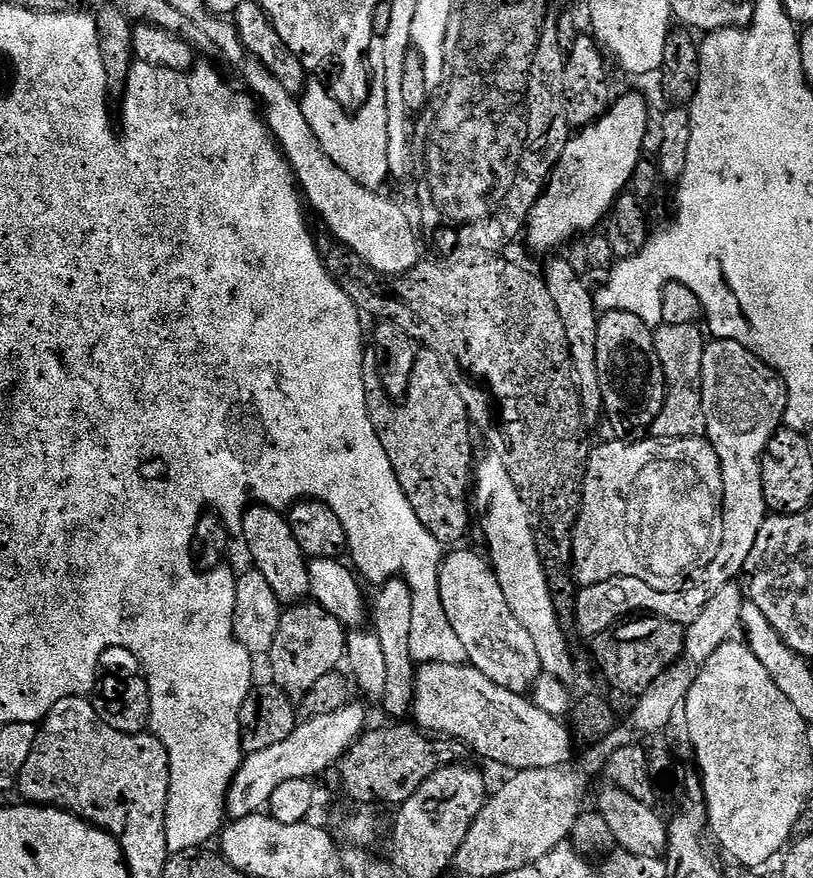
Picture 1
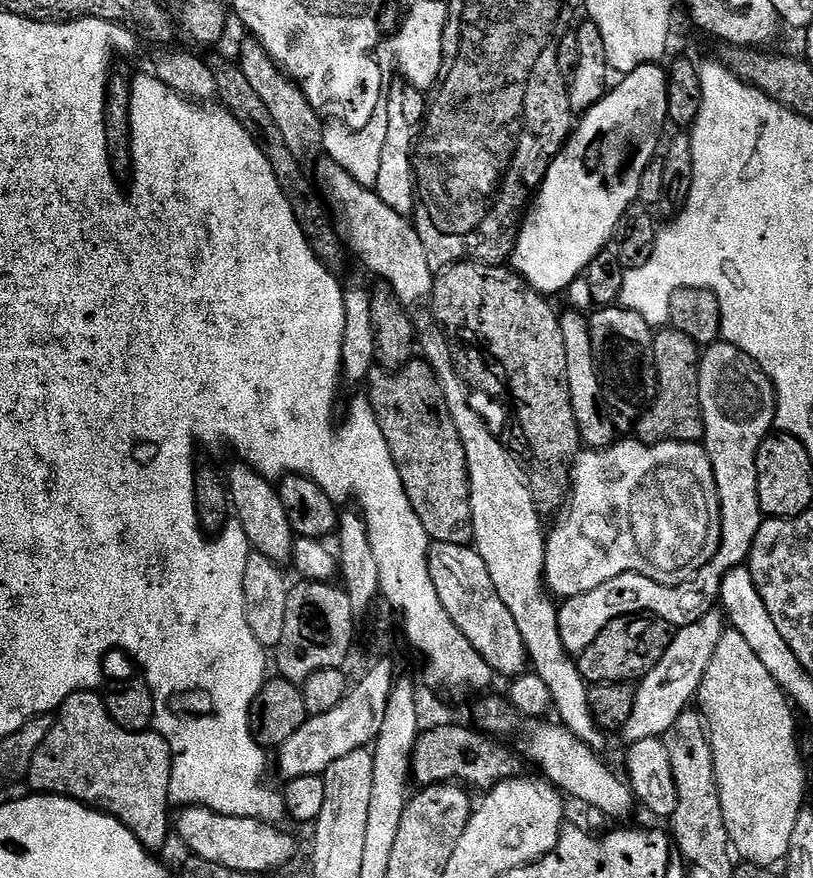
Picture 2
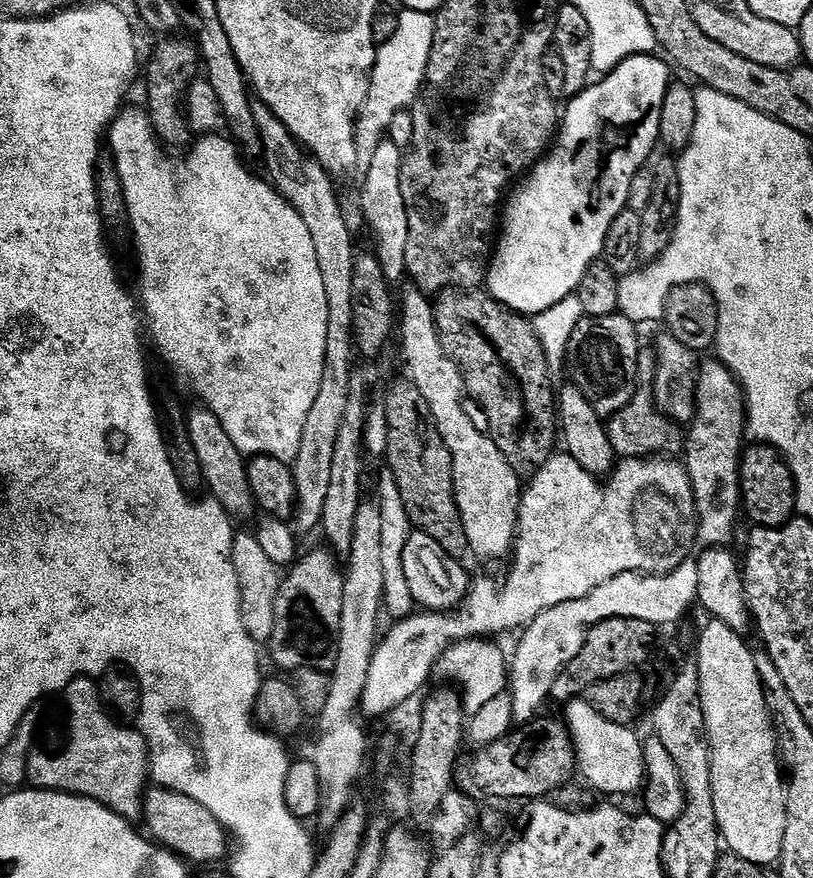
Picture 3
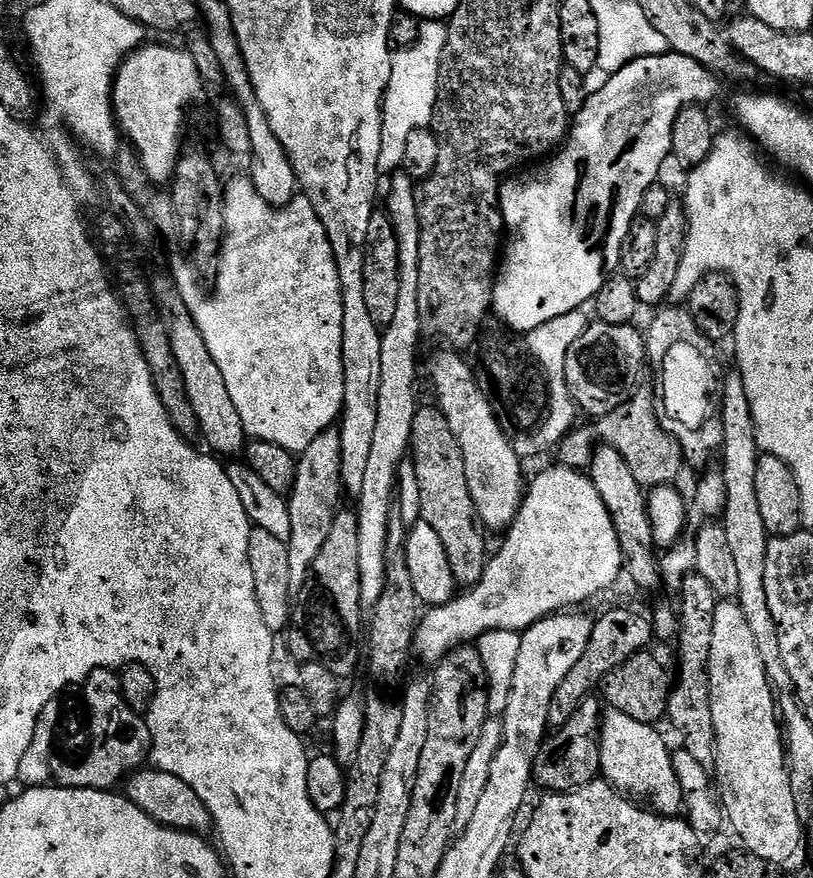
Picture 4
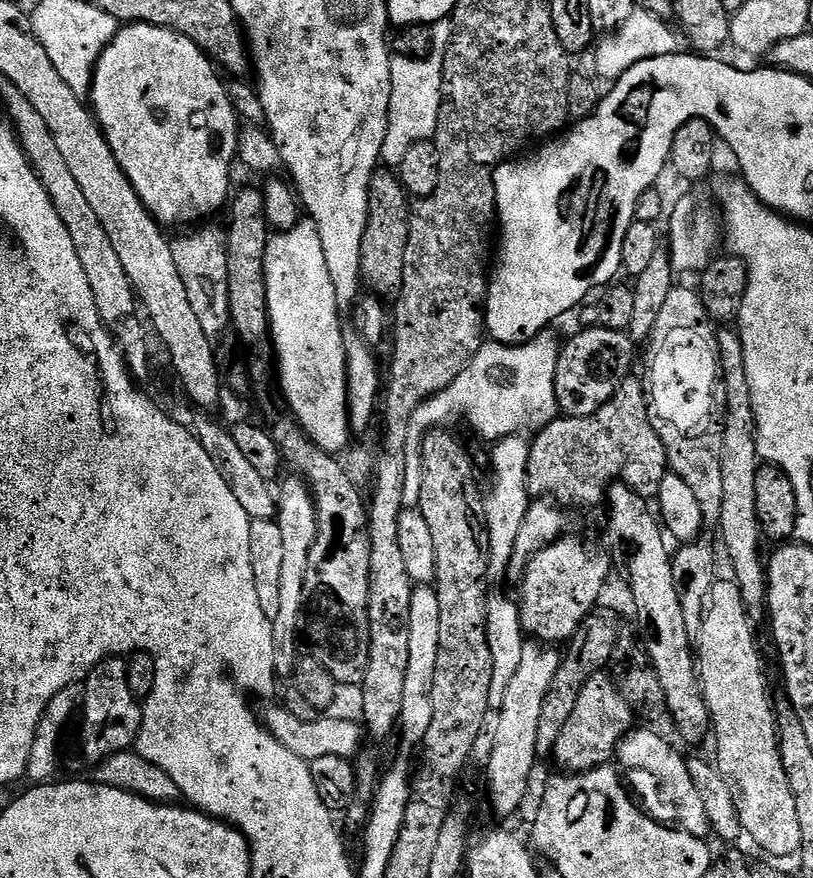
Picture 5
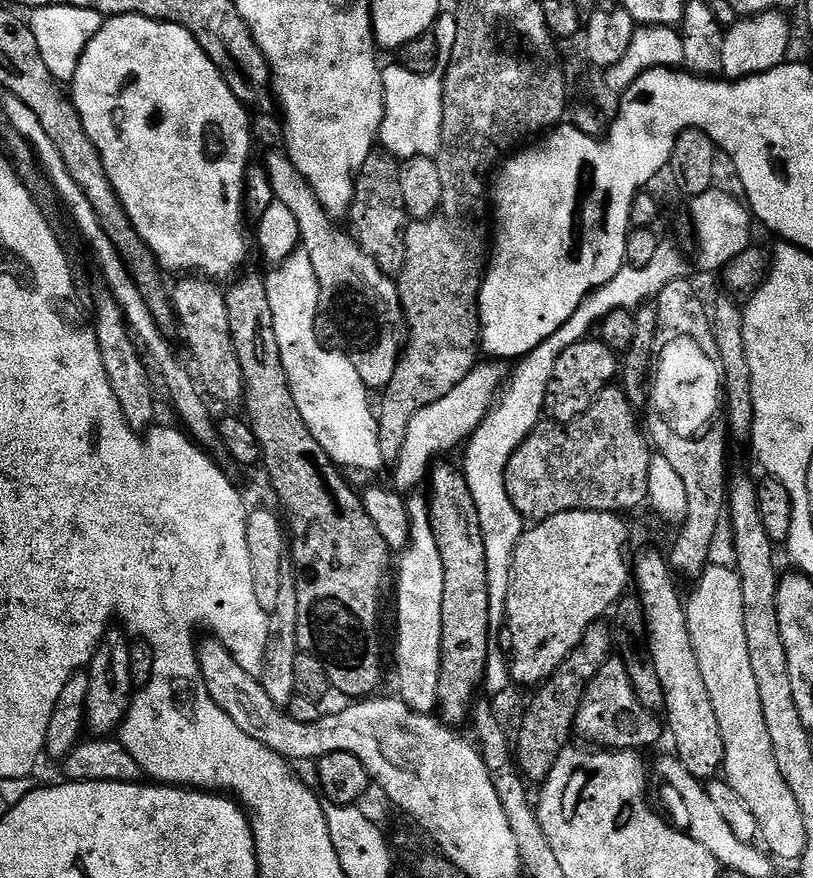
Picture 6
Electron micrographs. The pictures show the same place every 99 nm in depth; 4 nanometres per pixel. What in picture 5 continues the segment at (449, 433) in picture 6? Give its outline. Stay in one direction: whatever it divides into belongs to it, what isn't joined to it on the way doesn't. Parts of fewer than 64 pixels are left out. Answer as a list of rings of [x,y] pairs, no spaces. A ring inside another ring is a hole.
[[[547,328],[522,344],[486,340],[474,358],[446,390],[427,399],[410,418],[406,444],[405,509],[414,510],[421,500],[421,442],[435,428],[455,428],[464,418],[484,438],[499,442],[509,436],[535,434],[548,427],[560,414],[557,402],[557,362],[561,343],[555,329]]]

